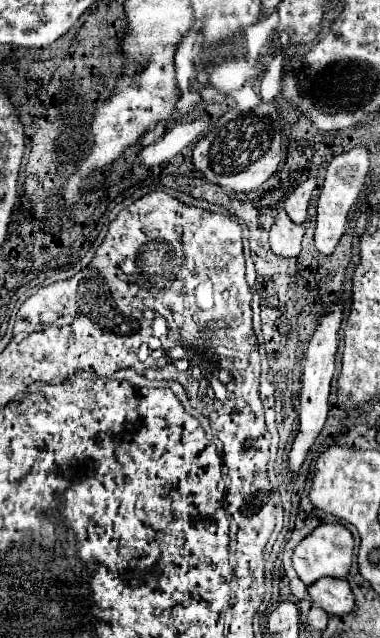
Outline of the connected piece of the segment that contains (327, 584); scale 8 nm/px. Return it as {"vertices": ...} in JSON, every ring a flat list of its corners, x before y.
{"vertices":[[323,577,315,581,315,585,307,587,311,601,325,609,329,615,345,615,353,611,353,593,345,579]]}

